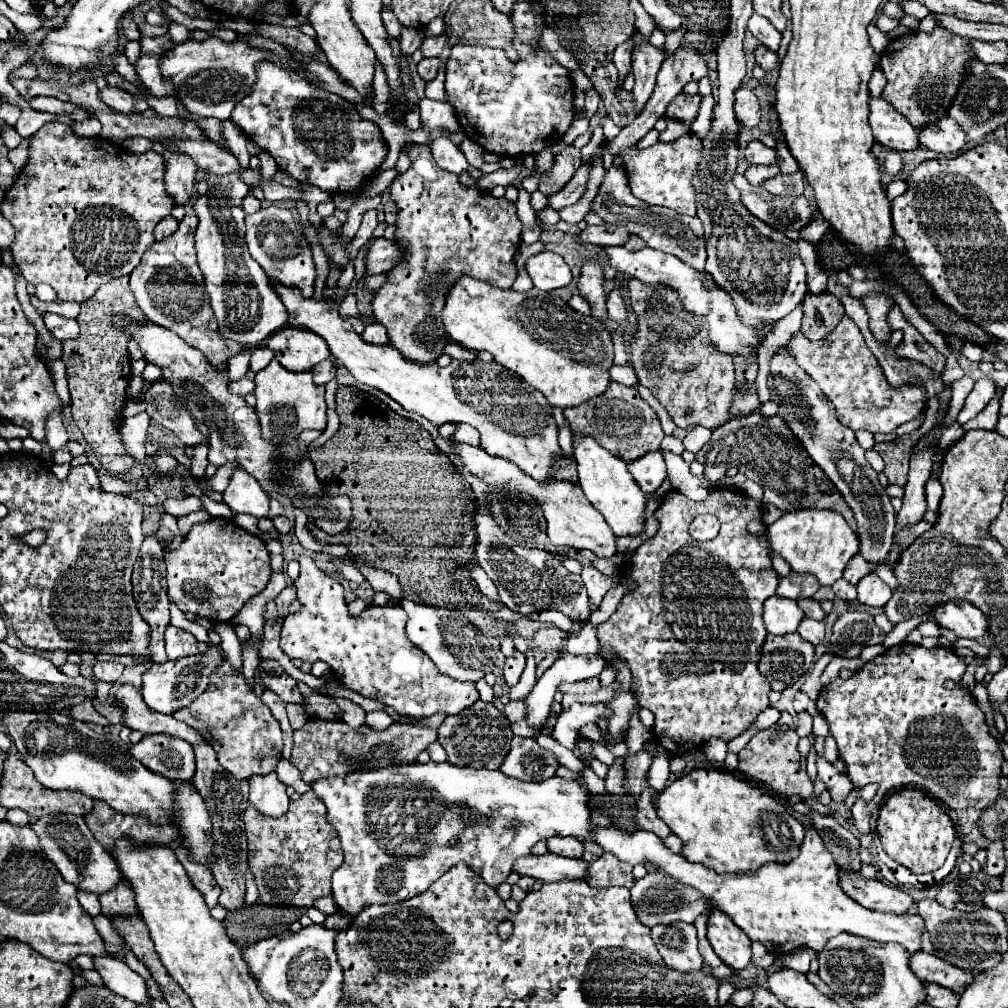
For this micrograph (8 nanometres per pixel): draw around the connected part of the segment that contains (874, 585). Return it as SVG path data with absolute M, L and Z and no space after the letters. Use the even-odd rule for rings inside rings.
M869 573L857 583L857 601L871 607L885 607L891 599L891 589L875 575Z

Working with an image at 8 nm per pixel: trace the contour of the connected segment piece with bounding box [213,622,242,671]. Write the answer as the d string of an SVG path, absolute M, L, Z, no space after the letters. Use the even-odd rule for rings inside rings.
M228 622L216 623L213 630L221 638L220 647L226 654L226 660L231 661L233 669L239 671L242 667L242 653L240 641L238 641L233 627Z

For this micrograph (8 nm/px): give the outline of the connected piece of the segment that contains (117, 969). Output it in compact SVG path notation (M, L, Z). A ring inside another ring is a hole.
M93 957L93 963L95 971L101 975L107 989L129 1001L149 1005L145 979L141 979L135 971L131 971L123 961L115 957Z

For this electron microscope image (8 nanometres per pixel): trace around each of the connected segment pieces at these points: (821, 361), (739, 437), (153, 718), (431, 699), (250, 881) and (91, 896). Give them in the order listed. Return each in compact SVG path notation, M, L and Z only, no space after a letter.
M847 315L827 335L827 339L811 343L799 331L793 335L787 347L795 355L797 365L805 369L815 379L815 383L827 393L829 401L837 409L837 419L853 431L865 429L871 433L895 433L899 425L915 419L923 411L925 389L921 385L903 385L899 389L893 389L887 383L879 361L865 345L859 327Z
M755 413L727 421L723 427L717 427L713 431L711 439L697 453L697 461L707 463L705 475L711 483L717 483L717 479L725 477L725 471L729 467L739 467L739 473L763 487L763 503L773 503L783 511L797 511L805 507L831 509L841 513L845 521L855 529L853 511L847 507L837 487L817 467L807 451L803 451L799 439L793 437L793 431L777 415L765 417L761 413Z
M121 685L119 691L115 693L115 699L117 707L123 709L123 725L129 729L137 729L143 735L169 733L189 741L191 745L203 741L203 737L193 727L189 727L183 721L177 721L173 715L161 715L149 711L149 707L143 703L141 691L135 689L133 685Z
M301 555L297 561L301 563L301 575L293 585L301 609L285 617L281 631L281 649L291 659L297 657L307 663L325 661L349 689L413 719L431 717L439 711L457 715L479 699L475 683L461 683L441 675L435 663L407 639L407 613L401 605L369 605L359 617L351 617L341 583L323 573L311 557Z
M250 868L247 871L246 875L246 894L245 894L245 902L248 905L253 905L258 902L258 889L254 882L253 874Z
M77 891L77 899L79 899L81 907L83 907L91 917L97 917L97 915L101 913L101 907L99 907L99 901L97 901L97 895L95 895L95 893Z

